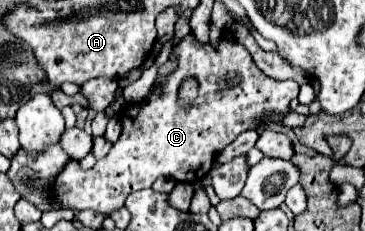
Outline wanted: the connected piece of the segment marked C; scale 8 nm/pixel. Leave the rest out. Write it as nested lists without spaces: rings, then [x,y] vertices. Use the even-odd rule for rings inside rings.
[[[187,34],[183,40],[179,40],[173,48],[173,54],[177,58],[177,68],[159,78],[161,92],[157,92],[157,84],[151,86],[151,92],[135,106],[129,106],[121,110],[119,120],[123,126],[123,132],[119,140],[113,144],[109,154],[103,160],[97,160],[97,164],[89,170],[81,170],[77,160],[69,160],[65,170],[57,176],[53,184],[53,196],[61,200],[63,208],[73,208],[73,210],[95,210],[101,214],[111,214],[119,208],[123,208],[125,198],[131,192],[151,188],[151,184],[159,176],[171,176],[177,182],[193,182],[201,180],[209,170],[215,160],[215,154],[219,154],[229,142],[237,138],[237,134],[245,130],[257,130],[267,116],[273,112],[277,116],[287,114],[289,102],[297,98],[299,94],[299,84],[291,80],[273,80],[265,76],[255,64],[253,58],[249,56],[247,48],[241,46],[235,38],[221,36],[217,46],[211,46],[211,42],[203,44],[199,42],[193,34]],[[195,76],[201,82],[201,92],[197,100],[191,106],[179,106],[177,104],[177,88],[183,78]]]

